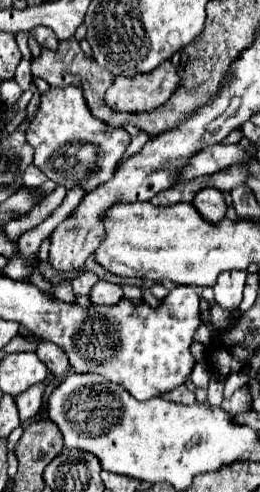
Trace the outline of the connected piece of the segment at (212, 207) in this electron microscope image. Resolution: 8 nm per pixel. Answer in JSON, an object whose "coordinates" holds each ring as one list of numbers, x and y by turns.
{"coordinates":[[205,187,201,189,195,199,193,199,193,205,195,209,211,223,217,223,219,219,225,217,225,211,227,211,227,205,225,205,225,197,223,197,223,191,215,189,215,187]]}

